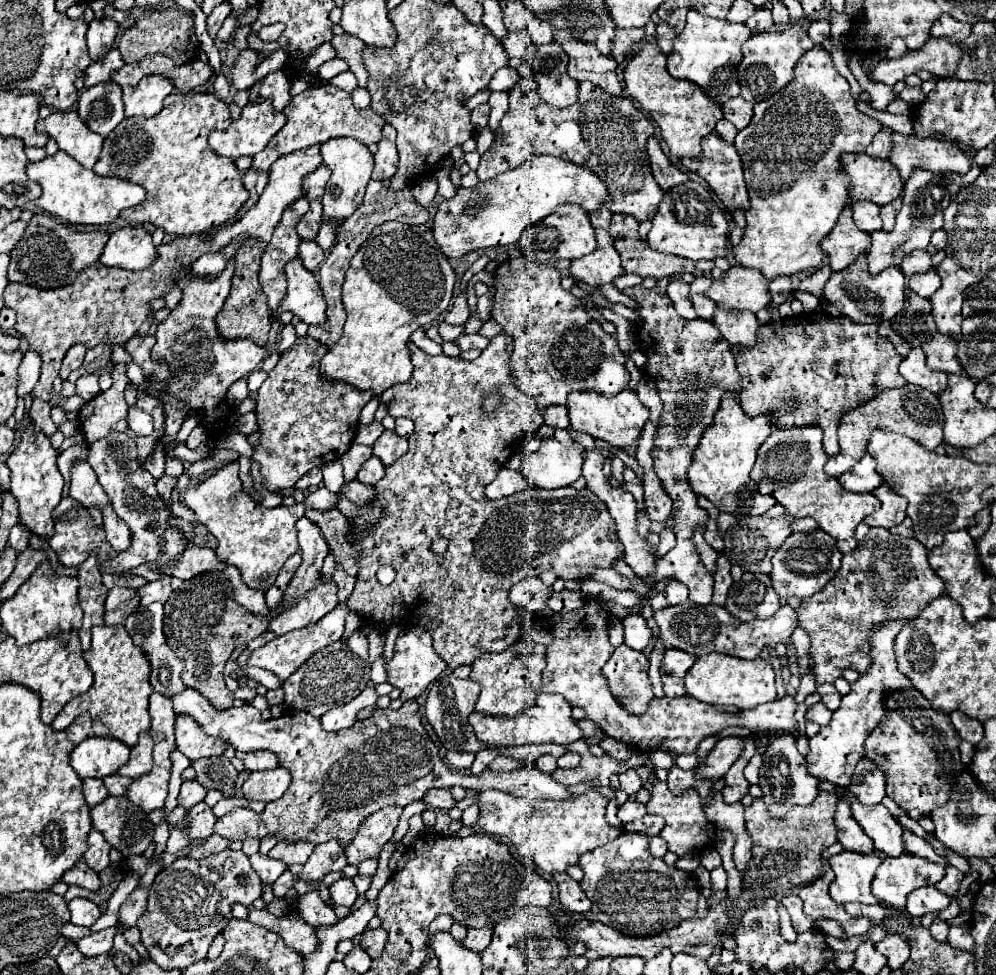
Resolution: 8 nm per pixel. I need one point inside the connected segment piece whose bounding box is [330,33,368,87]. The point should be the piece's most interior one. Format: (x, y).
(347, 47)

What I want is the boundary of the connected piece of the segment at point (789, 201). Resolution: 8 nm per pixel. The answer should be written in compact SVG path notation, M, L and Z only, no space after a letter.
M814 47L810 51L806 51L798 65L796 65L796 75L794 79L784 87L780 89L778 93L774 93L772 97L764 99L764 101L758 101L754 105L754 117L750 121L750 125L746 129L742 129L736 139L734 139L734 145L736 145L736 151L738 155L742 157L742 165L744 165L744 179L746 179L746 185L748 185L748 193L750 193L750 209L746 211L746 229L744 229L744 239L738 247L732 249L732 255L736 257L736 261L744 267L752 267L752 269L760 269L768 279L774 279L778 275L794 275L794 273L800 273L800 271L810 271L810 269L816 269L820 267L820 263L824 261L826 253L820 249L820 241L834 229L840 213L844 211L844 207L848 205L848 199L850 199L850 177L846 173L842 173L842 155L844 153L864 153L864 149L868 147L868 143L872 141L872 137L880 131L880 121L872 119L870 115L858 111L856 107L856 101L850 93L850 85L848 81L836 71L834 67L834 61L830 57L830 53L822 47Z

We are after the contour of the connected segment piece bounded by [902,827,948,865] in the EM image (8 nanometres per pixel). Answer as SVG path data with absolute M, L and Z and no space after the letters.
M902 827L902 841L904 841L904 847L910 851L910 853L918 853L922 857L928 857L928 861L938 861L942 865L948 865L948 861L944 861L942 857L938 857L934 853L934 849L918 835L914 835L912 831L908 831L906 827Z

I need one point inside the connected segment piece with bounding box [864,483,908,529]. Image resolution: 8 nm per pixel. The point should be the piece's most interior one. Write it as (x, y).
(893, 511)

